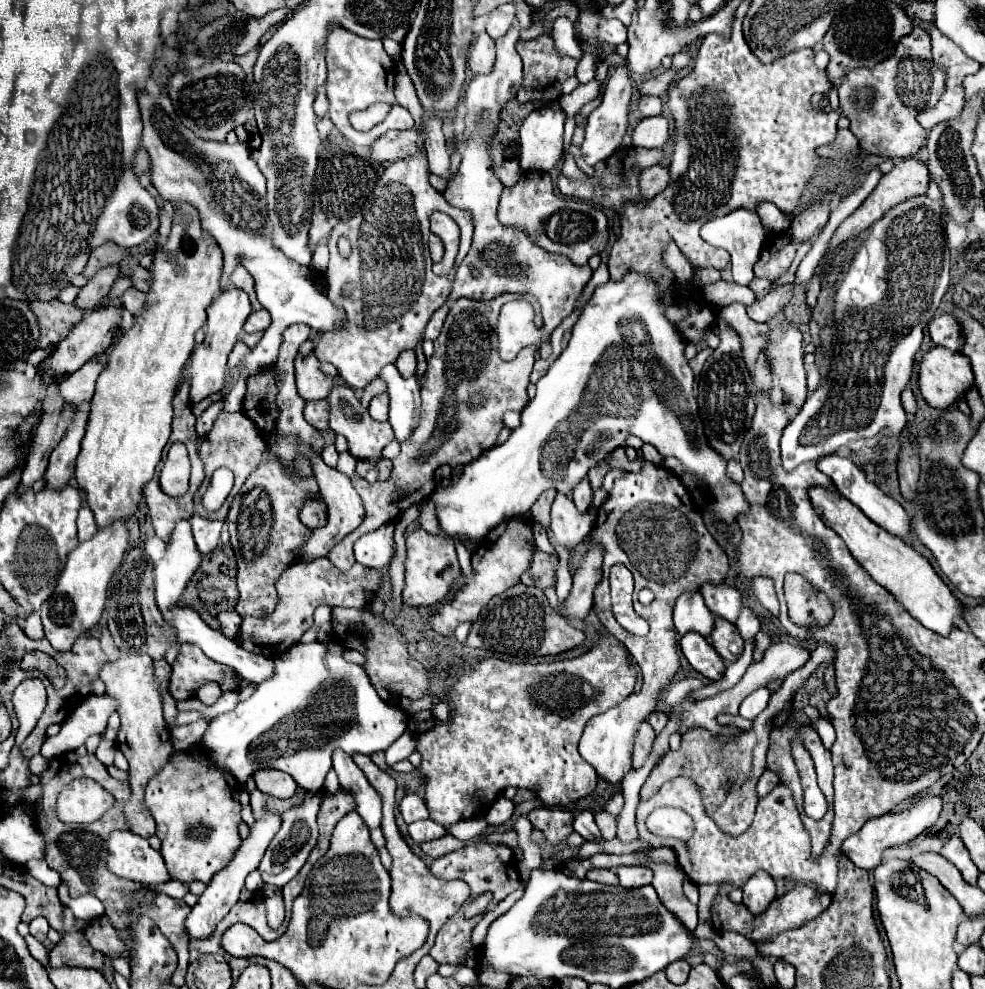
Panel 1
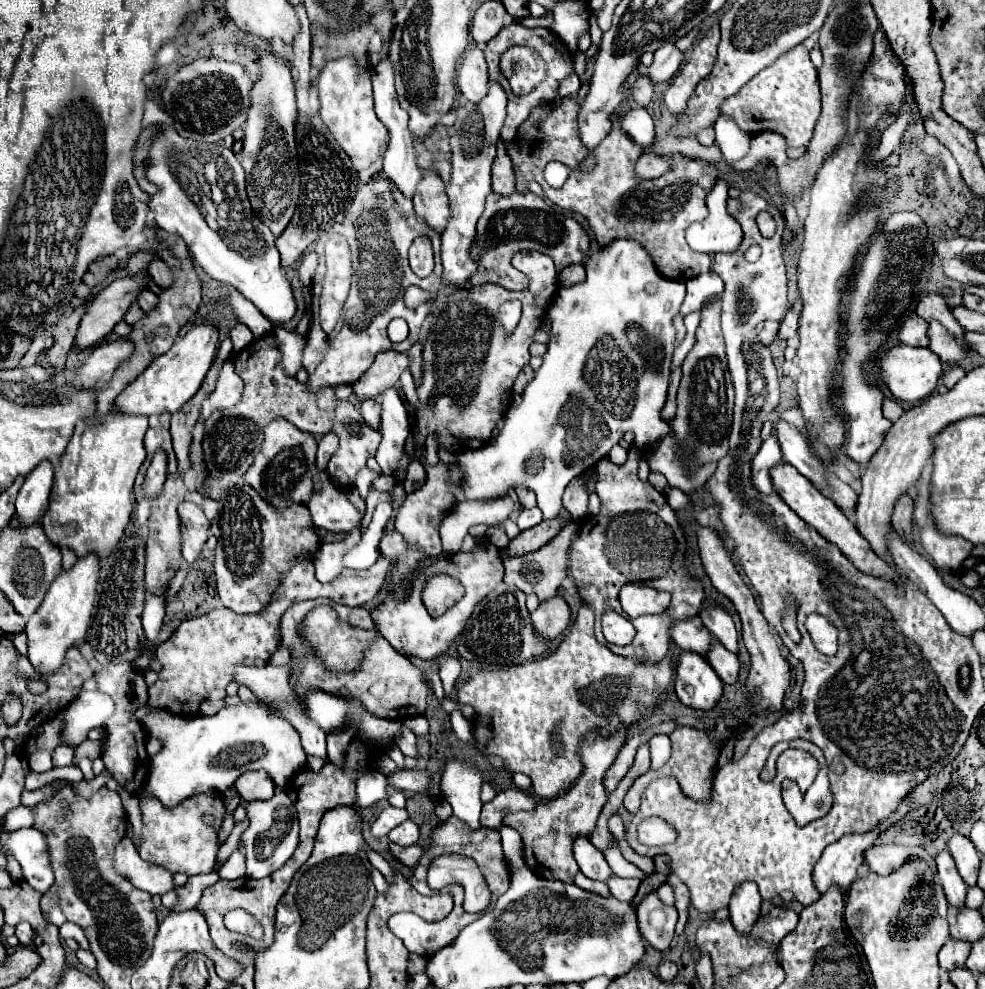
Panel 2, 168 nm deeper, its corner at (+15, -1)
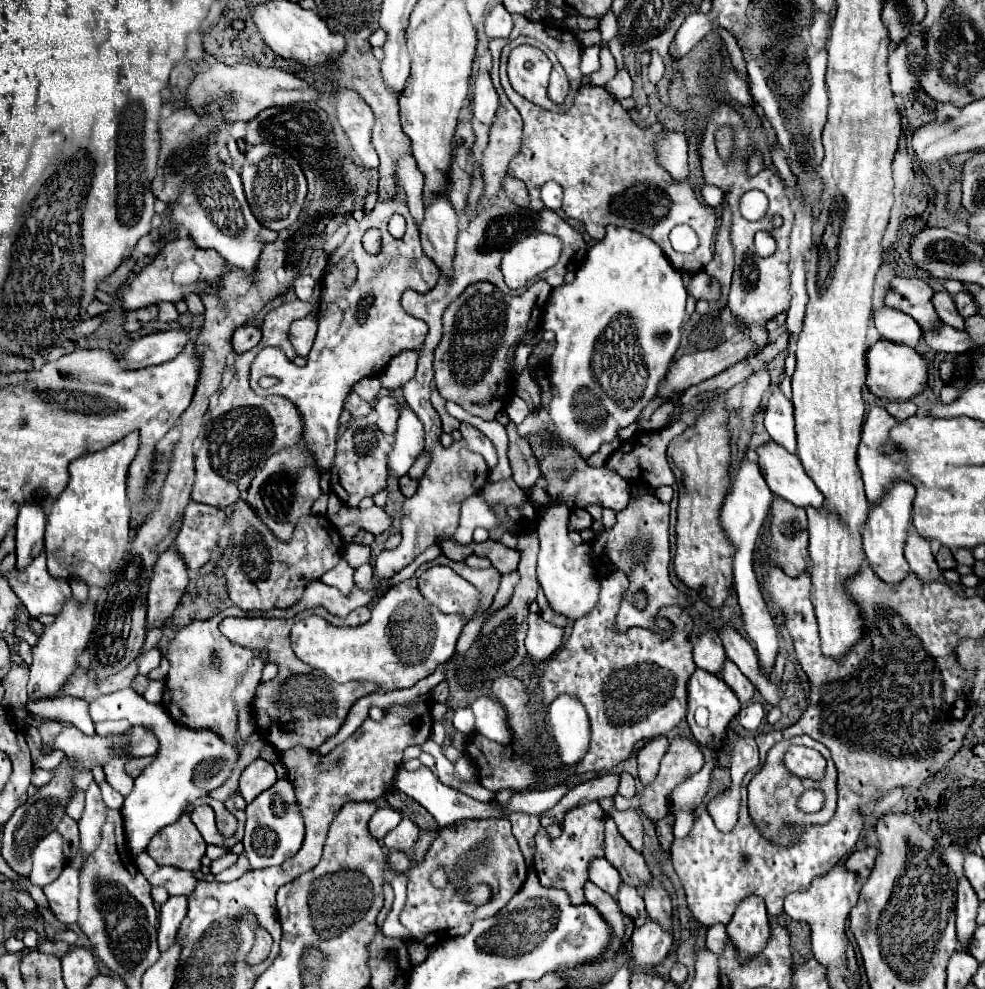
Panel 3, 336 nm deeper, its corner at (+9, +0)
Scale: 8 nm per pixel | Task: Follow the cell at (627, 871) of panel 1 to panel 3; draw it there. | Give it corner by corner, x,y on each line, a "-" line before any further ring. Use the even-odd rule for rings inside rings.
620,886
620,892
618,892
616,900
618,900
618,906
620,906
622,914
628,916
634,922
634,928
640,928
640,926
646,924
648,914
646,914
644,900
638,894
638,890
634,890
632,886

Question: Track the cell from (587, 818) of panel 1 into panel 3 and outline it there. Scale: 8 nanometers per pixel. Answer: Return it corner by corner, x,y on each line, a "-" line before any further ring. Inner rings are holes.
598,858
590,866
590,882
594,882
600,890
608,892
612,898
616,898
622,880
618,878
618,870
614,870
614,866
606,862
606,858

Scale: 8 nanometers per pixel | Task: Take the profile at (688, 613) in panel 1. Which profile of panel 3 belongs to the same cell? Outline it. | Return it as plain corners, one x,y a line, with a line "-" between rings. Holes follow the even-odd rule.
706,630
702,636
698,636
694,644
694,664
700,670
706,670
710,674
720,674
724,666
726,654
724,646
714,630

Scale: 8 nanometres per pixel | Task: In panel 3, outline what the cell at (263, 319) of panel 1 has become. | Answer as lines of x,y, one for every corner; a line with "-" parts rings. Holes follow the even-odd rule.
244,324
240,328
234,330
234,336
232,336
232,348
234,352
246,352
246,350
252,350
252,346
256,346
260,342
262,334
256,326
252,324

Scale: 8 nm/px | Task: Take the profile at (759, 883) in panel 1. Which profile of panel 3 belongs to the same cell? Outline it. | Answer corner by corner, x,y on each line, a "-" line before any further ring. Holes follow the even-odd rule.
750,896
738,904
726,934
738,950
738,962
748,962
762,952
770,938
770,922
762,898

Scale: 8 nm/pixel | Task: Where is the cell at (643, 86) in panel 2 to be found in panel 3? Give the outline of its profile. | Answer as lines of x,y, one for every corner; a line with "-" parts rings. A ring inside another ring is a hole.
650,50
650,56
652,56
652,60
650,60
650,66
648,66
648,76
650,76
650,82
656,84
664,74
664,60
658,54
658,50

